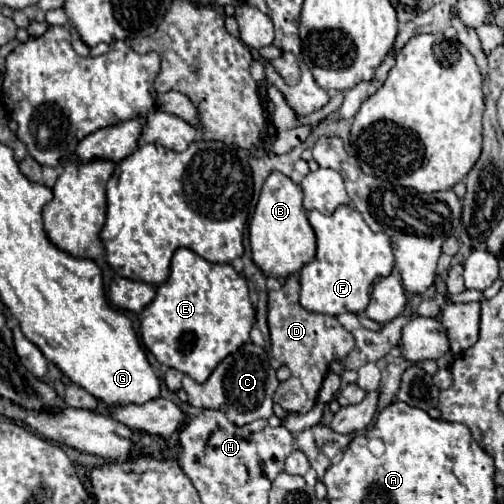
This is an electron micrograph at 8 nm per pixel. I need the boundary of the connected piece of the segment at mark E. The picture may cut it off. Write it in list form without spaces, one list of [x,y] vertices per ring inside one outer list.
[[[178,249],[172,257],[170,277],[156,287],[156,297],[140,313],[140,337],[144,347],[158,359],[158,363],[190,375],[194,381],[204,383],[214,367],[232,351],[248,341],[254,325],[254,307],[248,297],[246,279],[232,269],[232,265],[210,263],[190,249]]]

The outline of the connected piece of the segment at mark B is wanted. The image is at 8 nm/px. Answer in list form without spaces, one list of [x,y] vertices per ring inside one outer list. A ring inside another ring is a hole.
[[[272,173],[260,193],[254,215],[248,225],[252,261],[264,275],[270,277],[288,277],[300,271],[316,255],[316,237],[306,219],[306,209],[302,207],[302,191],[290,177],[282,173]]]

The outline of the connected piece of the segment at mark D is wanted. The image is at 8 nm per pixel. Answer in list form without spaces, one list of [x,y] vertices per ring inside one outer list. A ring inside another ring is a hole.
[[[288,277],[284,287],[268,295],[270,355],[282,365],[288,365],[292,373],[288,381],[280,383],[274,395],[274,403],[278,403],[286,413],[308,413],[314,407],[324,377],[330,371],[330,363],[342,361],[356,345],[354,335],[346,331],[336,317],[306,311],[298,301],[298,293],[300,293],[298,279]]]

